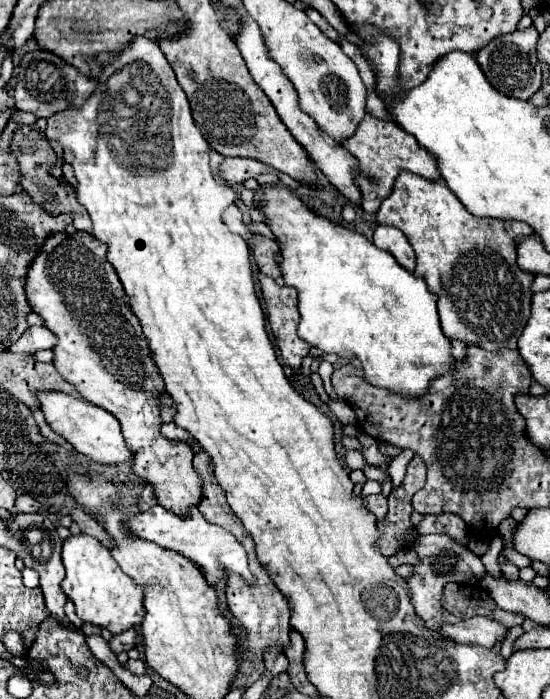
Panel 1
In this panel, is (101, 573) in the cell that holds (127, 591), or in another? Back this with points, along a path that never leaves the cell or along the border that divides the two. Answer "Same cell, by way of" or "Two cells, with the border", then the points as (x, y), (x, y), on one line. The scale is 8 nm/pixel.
Same cell, by way of (114, 583)

